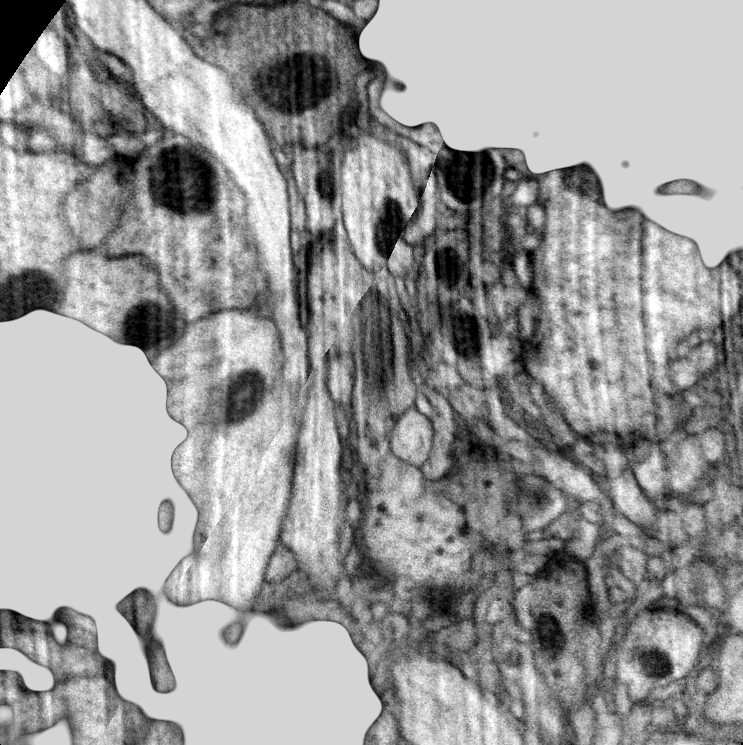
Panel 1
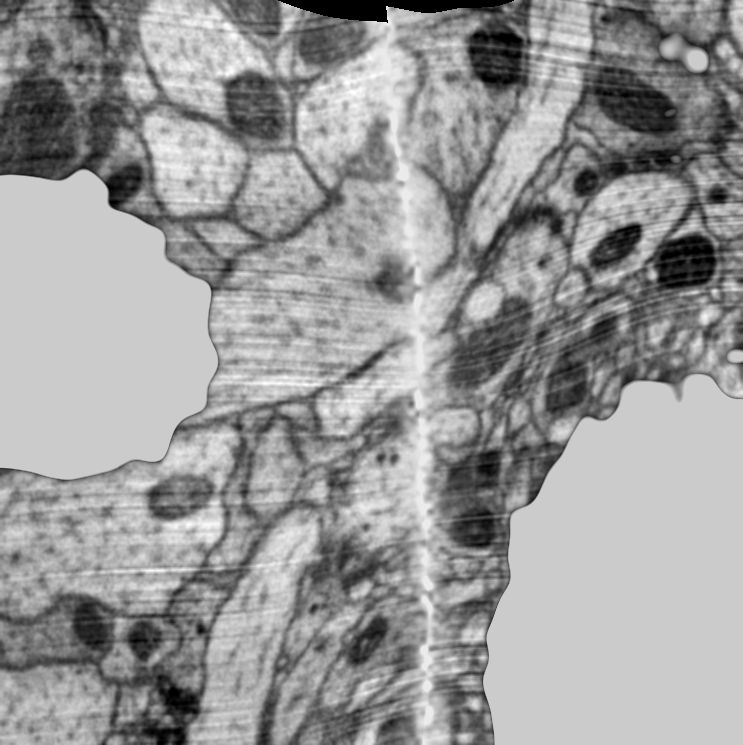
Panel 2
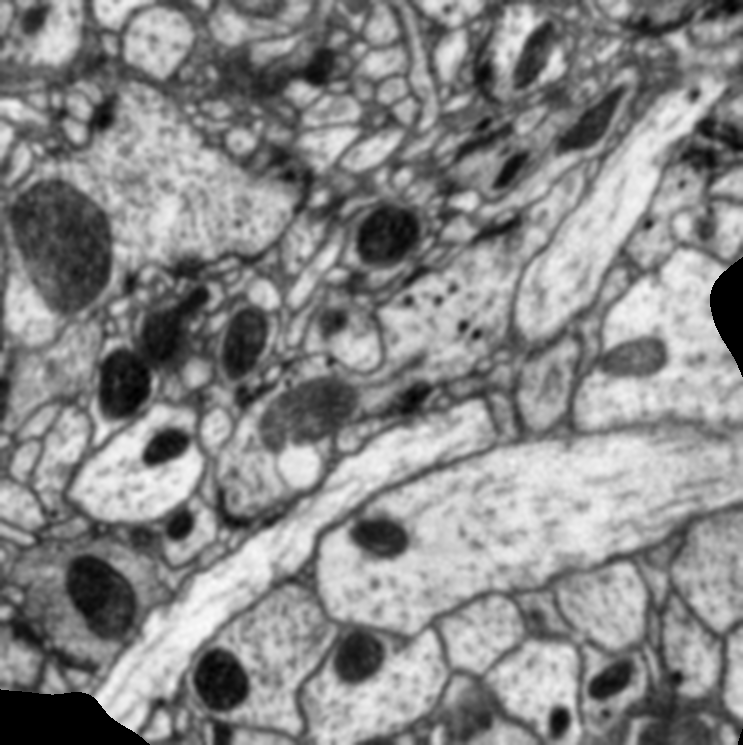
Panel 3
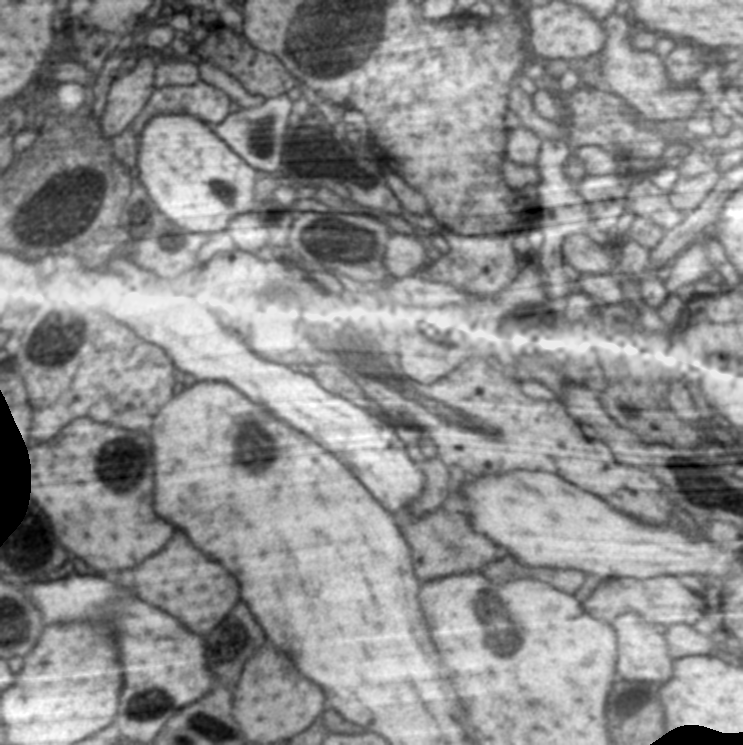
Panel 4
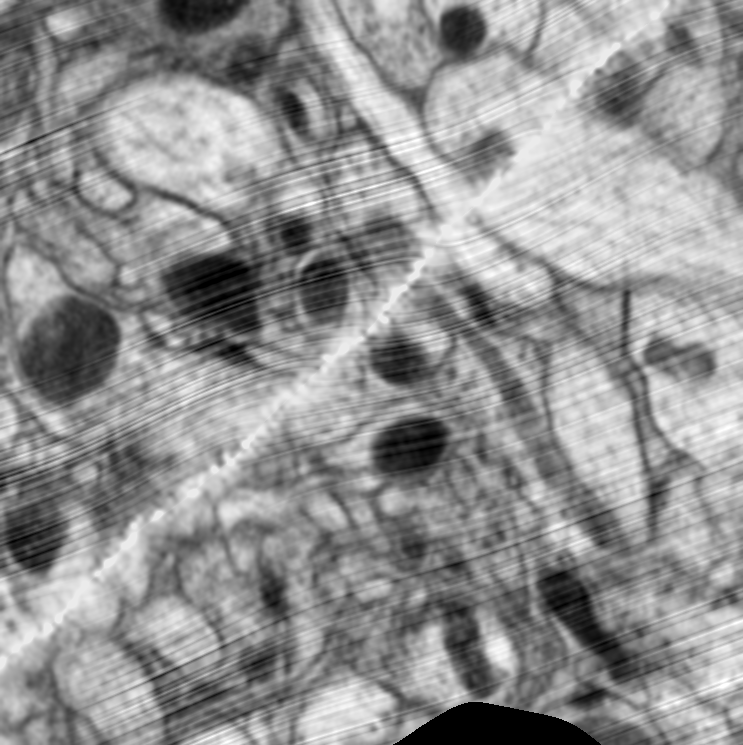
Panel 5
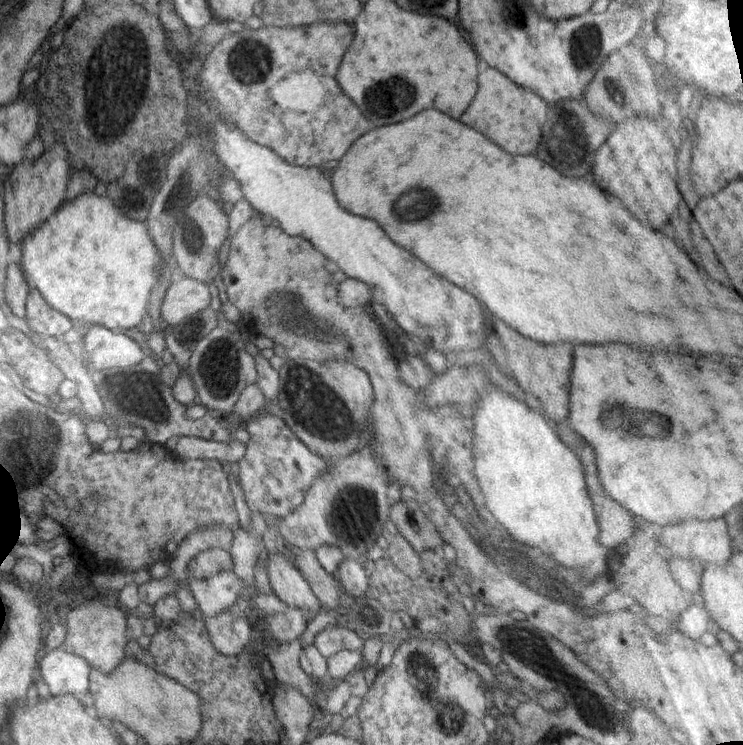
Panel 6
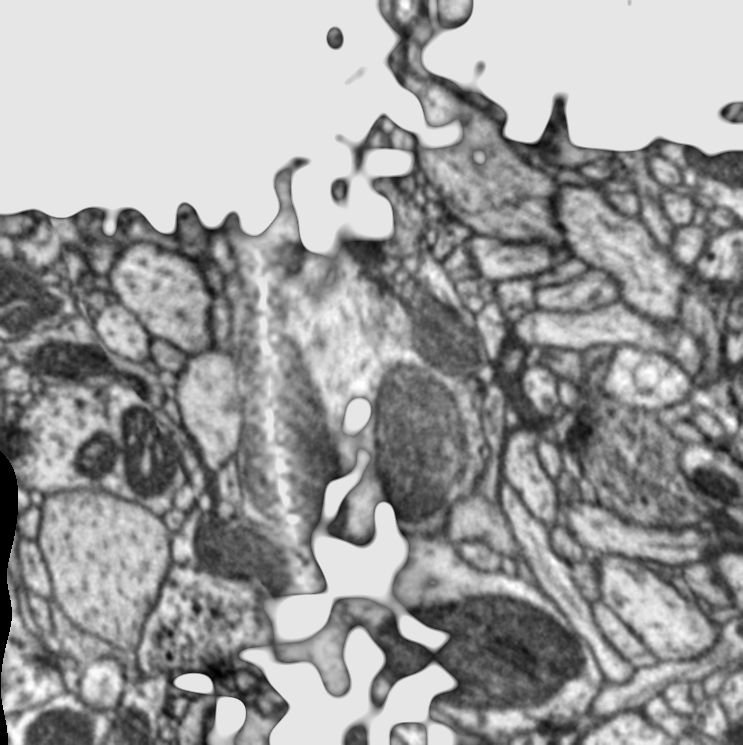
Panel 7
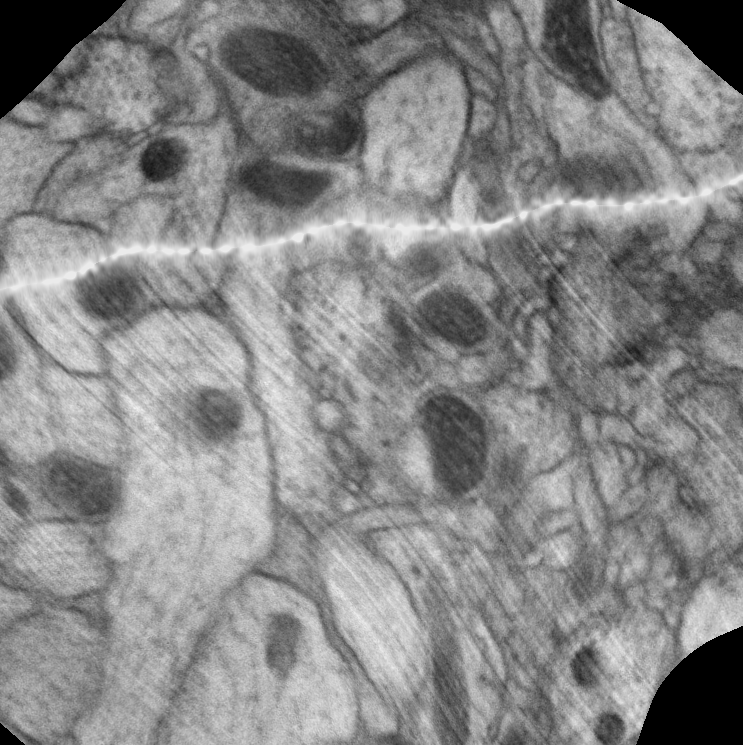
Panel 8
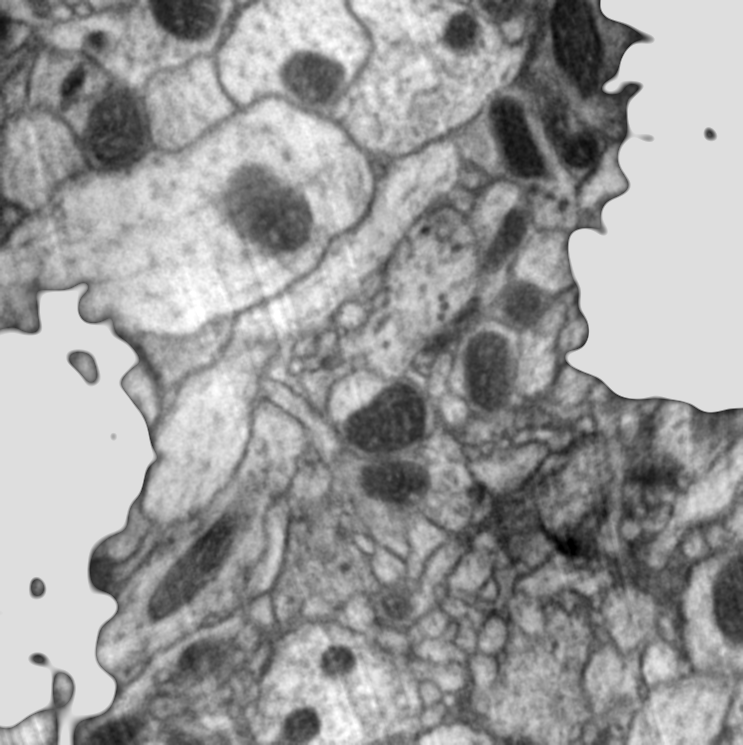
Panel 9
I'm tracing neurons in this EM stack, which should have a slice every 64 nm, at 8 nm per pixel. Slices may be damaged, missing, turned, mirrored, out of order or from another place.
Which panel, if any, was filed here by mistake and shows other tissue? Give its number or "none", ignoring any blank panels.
7

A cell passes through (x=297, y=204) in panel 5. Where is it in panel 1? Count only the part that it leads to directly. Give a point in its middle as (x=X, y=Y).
(x=401, y=257)

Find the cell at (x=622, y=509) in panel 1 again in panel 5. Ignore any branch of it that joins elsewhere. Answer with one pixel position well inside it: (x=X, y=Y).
(x=325, y=507)

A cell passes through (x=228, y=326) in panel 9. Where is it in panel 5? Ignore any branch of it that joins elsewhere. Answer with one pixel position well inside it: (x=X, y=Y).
(x=600, y=316)

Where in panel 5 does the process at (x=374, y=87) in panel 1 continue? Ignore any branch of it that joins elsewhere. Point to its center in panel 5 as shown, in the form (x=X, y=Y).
(x=92, y=186)

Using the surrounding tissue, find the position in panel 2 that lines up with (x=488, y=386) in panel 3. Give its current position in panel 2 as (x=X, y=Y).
(x=333, y=443)

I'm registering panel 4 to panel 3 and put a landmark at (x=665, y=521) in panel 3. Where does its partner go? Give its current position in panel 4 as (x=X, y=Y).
(x=375, y=711)

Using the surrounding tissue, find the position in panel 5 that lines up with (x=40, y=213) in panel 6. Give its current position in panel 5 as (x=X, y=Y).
(x=103, y=81)

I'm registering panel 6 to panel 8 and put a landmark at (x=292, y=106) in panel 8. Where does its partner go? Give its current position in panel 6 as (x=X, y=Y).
(x=140, y=120)

